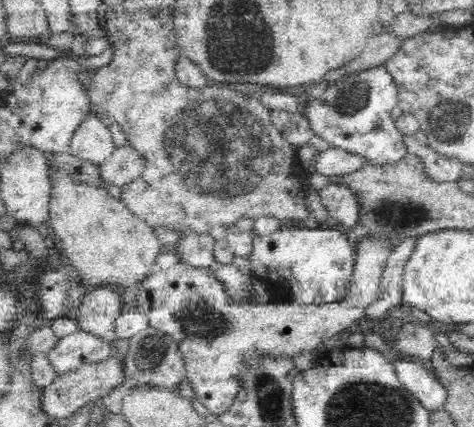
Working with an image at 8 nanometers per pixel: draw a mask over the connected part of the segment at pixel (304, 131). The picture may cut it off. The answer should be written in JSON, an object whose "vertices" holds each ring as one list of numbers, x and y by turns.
{"vertices":[[272,110,273,125,282,133,284,140,294,147,301,147,308,143,314,135,303,111,290,112,285,110]]}

